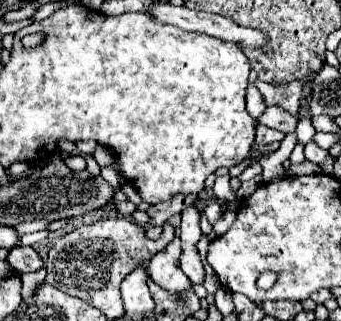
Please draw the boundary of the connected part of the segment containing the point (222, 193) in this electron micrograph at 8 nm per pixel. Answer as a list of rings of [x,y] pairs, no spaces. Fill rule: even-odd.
[[[221,175],[221,177],[217,177],[217,181],[215,181],[215,185],[213,185],[213,193],[215,193],[215,197],[217,199],[225,199],[225,201],[235,201],[235,193],[231,191],[231,187],[229,187],[229,175]]]

